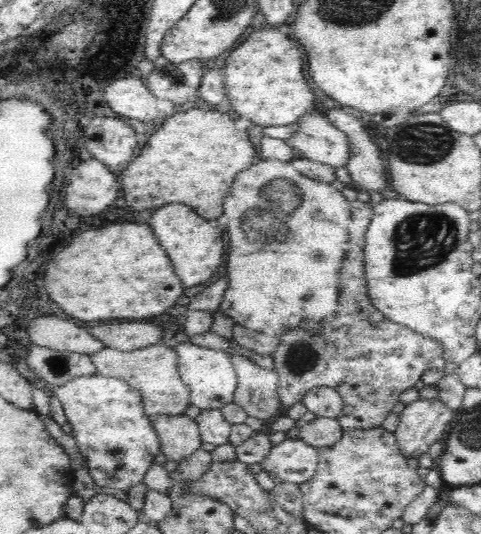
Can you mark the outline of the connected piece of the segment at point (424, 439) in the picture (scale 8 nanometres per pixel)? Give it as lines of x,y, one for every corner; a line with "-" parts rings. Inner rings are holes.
418,398
406,405
399,415
400,423
394,432
400,452
410,459
420,458
447,433
458,411
446,407
439,398

